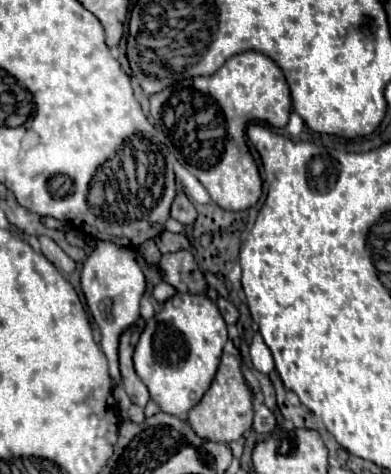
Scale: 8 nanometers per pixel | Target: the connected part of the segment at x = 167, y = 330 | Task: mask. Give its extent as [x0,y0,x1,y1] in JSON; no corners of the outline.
[134,293,228,415]

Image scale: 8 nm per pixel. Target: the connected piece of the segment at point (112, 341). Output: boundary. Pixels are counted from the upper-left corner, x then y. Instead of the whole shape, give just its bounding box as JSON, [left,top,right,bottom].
[80,241,146,385]

